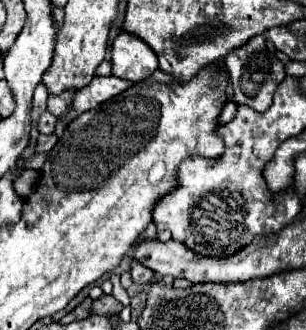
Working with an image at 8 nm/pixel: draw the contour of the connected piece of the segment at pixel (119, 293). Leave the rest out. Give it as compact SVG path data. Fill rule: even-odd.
M113 275L110 278L110 281L113 285L112 295L123 304L123 306L130 305L131 299L128 296L126 290L121 286L120 277Z

